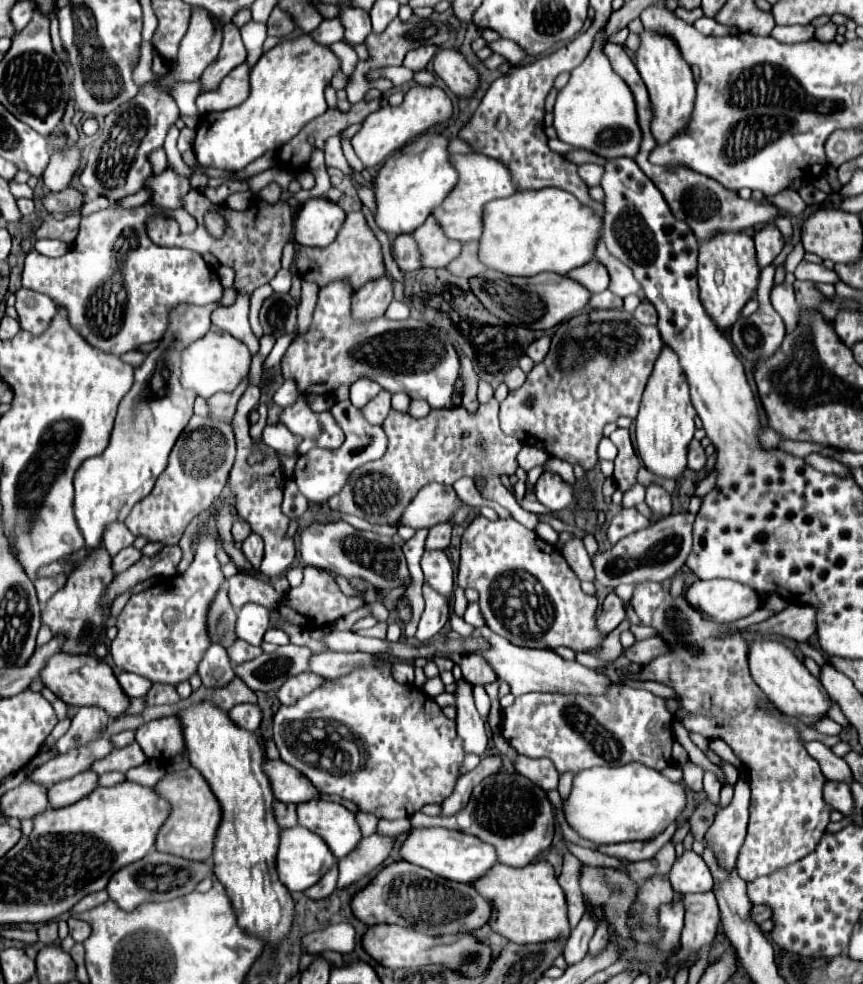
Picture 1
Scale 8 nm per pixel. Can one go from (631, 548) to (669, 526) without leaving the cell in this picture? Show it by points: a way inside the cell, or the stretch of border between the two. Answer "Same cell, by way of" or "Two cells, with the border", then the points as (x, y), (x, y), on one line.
Same cell, by way of (651, 541)

